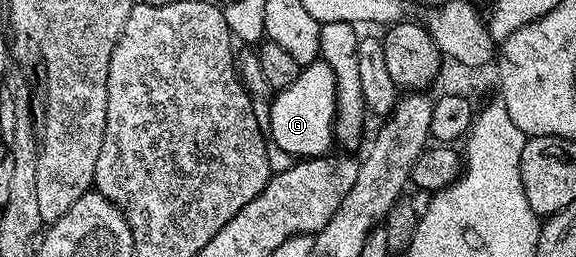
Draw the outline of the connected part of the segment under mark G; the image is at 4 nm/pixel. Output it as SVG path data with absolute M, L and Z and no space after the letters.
M317 60L303 67L297 79L281 89L271 102L266 130L272 144L282 148L282 151L296 160L323 158L333 149L336 129L336 77L324 61Z

